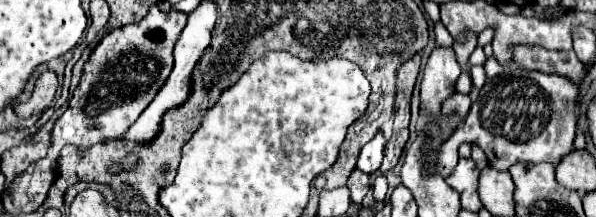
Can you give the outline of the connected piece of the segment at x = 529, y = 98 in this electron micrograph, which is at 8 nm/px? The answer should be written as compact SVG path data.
M512 69L488 79L462 121L464 125L460 125L444 147L440 147L440 175L446 177L448 171L456 167L458 147L462 143L476 143L488 155L488 163L500 171L506 171L512 163L522 159L558 165L560 159L572 151L580 109L576 95L578 87L562 75Z

